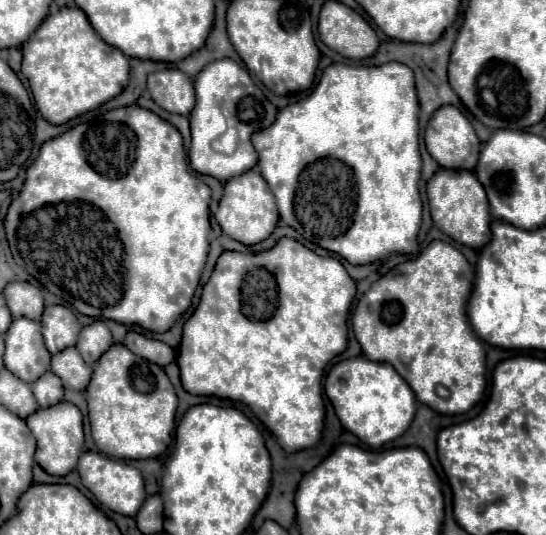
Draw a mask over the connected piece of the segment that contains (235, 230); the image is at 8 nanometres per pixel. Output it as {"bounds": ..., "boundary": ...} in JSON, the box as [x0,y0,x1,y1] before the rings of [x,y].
{"bounds":[215,169,279,245],"boundary":[[[251,169],[251,171],[239,175],[235,179],[229,179],[225,183],[225,191],[219,201],[219,209],[215,213],[215,219],[231,239],[235,239],[243,245],[261,243],[273,233],[273,229],[279,221],[279,211],[275,205],[275,197],[271,195],[271,189],[267,187],[267,183],[259,175],[259,171]]]}

